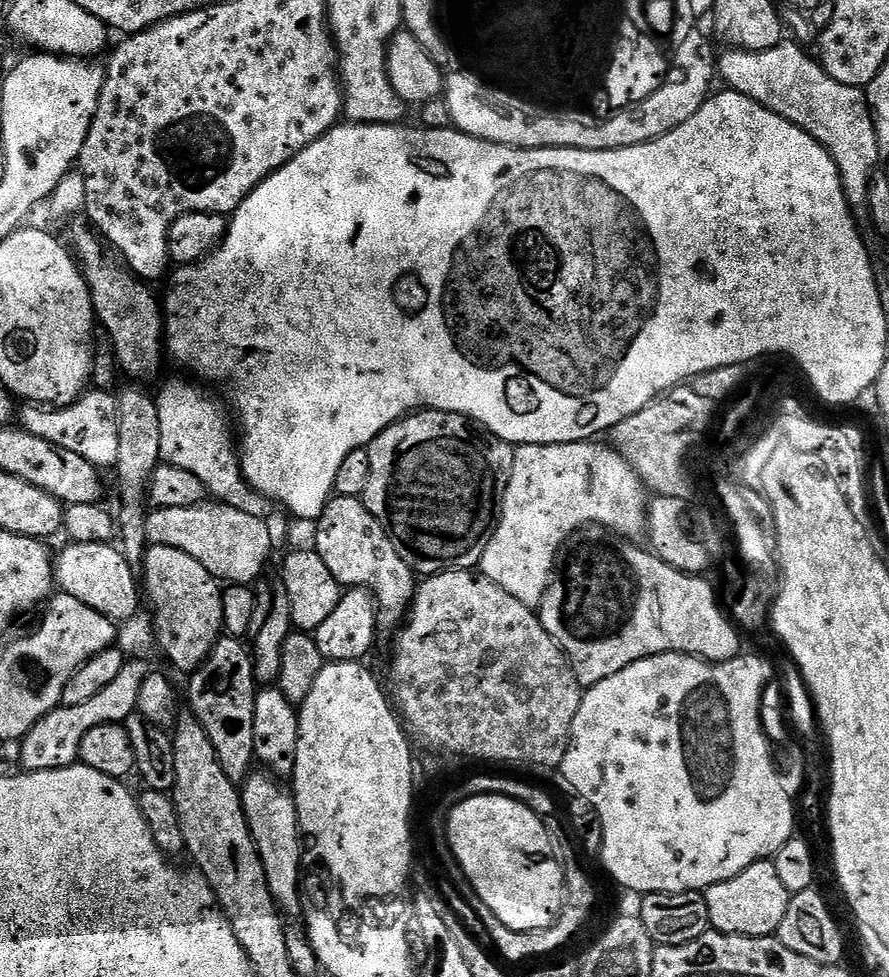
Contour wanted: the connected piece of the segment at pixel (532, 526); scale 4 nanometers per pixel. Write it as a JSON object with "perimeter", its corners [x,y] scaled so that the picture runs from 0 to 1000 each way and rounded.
{"perimeter":[[[679,452],[655,454],[586,454],[580,459],[578,481],[574,481],[574,493],[565,514],[565,522],[558,533],[558,542],[542,567],[538,581],[569,608],[578,608],[583,616],[605,620],[612,614],[616,598],[627,580],[630,562],[652,541],[663,538],[684,540],[694,549],[719,551],[729,539],[731,505],[719,485]]]}

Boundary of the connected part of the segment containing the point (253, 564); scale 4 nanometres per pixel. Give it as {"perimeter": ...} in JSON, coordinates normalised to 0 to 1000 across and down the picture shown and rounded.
{"perimeter":[[[235,513],[228,516],[220,517],[218,519],[187,519],[178,520],[168,525],[164,534],[164,551],[169,559],[184,558],[192,559],[198,563],[205,563],[206,566],[213,567],[219,574],[226,575],[233,585],[242,591],[244,594],[251,594],[253,597],[260,598],[273,598],[276,600],[285,599],[288,595],[294,593],[292,588],[296,585],[304,567],[307,566],[307,559],[305,557],[304,548],[299,533],[294,528],[273,525],[272,522],[267,522],[258,516],[250,516],[246,513]]]}

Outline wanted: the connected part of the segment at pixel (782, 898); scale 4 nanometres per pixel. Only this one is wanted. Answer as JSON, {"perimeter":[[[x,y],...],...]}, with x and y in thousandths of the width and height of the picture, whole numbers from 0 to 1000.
{"perimeter":[[[867,879],[854,880],[835,895],[817,903],[793,909],[791,914],[796,932],[796,945],[804,953],[822,958],[867,958],[876,955],[880,940],[884,940],[889,915],[875,900],[875,890]]]}

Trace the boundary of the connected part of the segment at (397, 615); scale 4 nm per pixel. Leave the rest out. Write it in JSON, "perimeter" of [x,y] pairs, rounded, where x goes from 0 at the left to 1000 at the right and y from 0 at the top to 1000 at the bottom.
{"perimeter":[[[404,459],[386,471],[385,477],[380,480],[380,489],[376,501],[377,507],[370,511],[360,531],[354,533],[355,557],[353,557],[353,563],[362,571],[362,575],[367,575],[367,583],[371,583],[371,588],[376,588],[376,592],[388,603],[414,603],[418,611],[423,613],[424,640],[429,644],[441,643],[440,645],[445,645],[456,638],[461,625],[463,611],[468,608],[470,590],[463,584],[460,577],[452,575],[443,555],[436,549],[436,544],[429,538],[425,530],[421,530],[421,526],[416,526],[416,522],[409,517],[408,511],[405,511],[408,509],[414,494],[416,494],[416,465],[413,459]]]}

